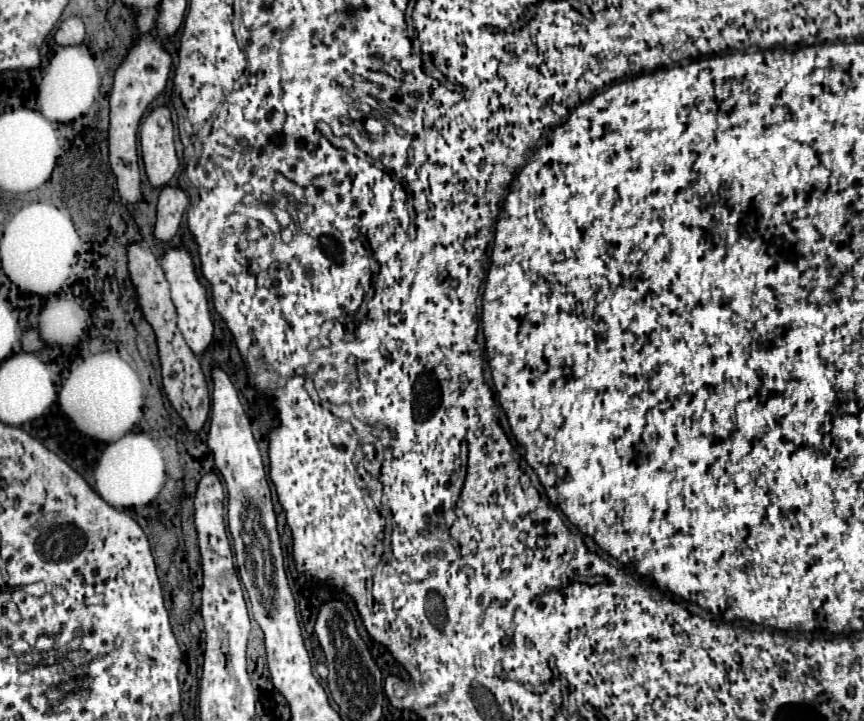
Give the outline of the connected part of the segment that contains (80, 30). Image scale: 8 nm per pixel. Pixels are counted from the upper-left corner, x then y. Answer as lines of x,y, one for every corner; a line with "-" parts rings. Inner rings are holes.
68,17
60,23
54,41
58,45
78,45
84,41
84,23
80,17

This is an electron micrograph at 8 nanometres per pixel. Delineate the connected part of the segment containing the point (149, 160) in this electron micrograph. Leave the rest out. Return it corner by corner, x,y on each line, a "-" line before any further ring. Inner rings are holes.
162,105
148,113
140,127
140,147
148,183
152,187
168,185
178,169
178,157
174,151
174,127
168,107

